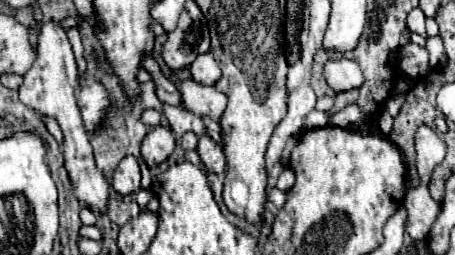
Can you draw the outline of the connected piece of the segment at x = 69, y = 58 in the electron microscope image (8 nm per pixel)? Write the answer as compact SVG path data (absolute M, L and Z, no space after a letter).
M46 20L40 26L40 36L38 36L38 58L32 64L32 68L24 74L24 82L18 88L20 102L24 102L28 108L48 114L54 118L64 134L62 142L62 152L64 152L64 166L68 172L68 178L72 182L74 196L78 202L88 206L92 212L104 214L108 208L108 198L110 198L110 184L104 178L104 174L98 170L92 154L92 146L88 142L88 134L80 116L80 110L76 106L74 98L74 86L78 82L78 70L76 70L76 60L72 54L72 46L68 42L66 32L60 28L60 24Z

